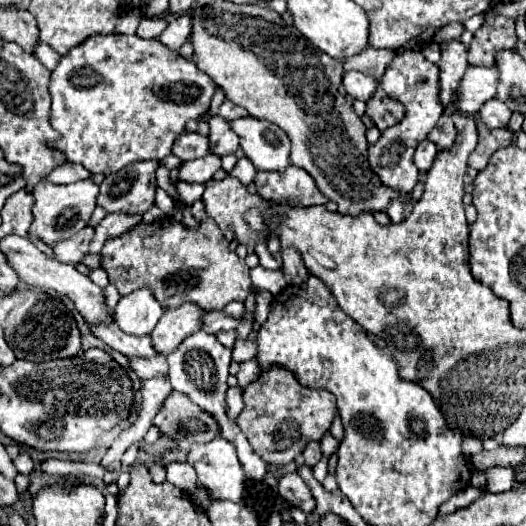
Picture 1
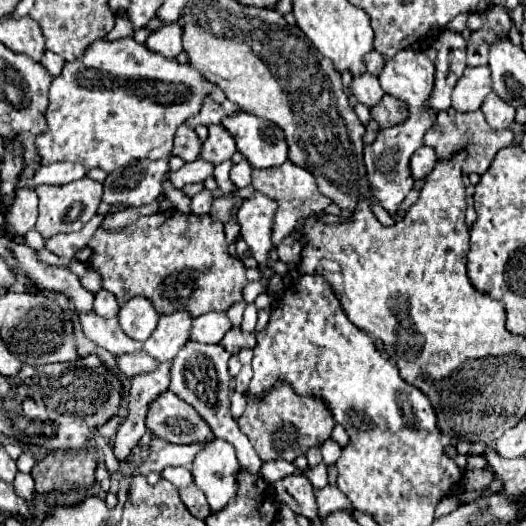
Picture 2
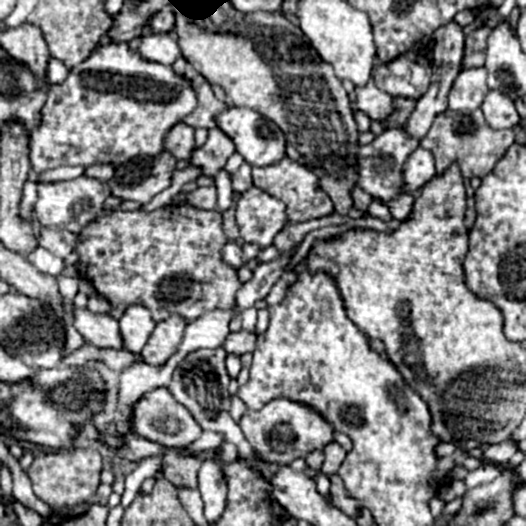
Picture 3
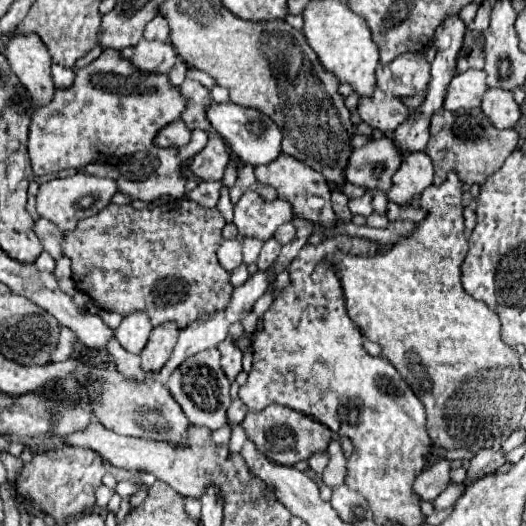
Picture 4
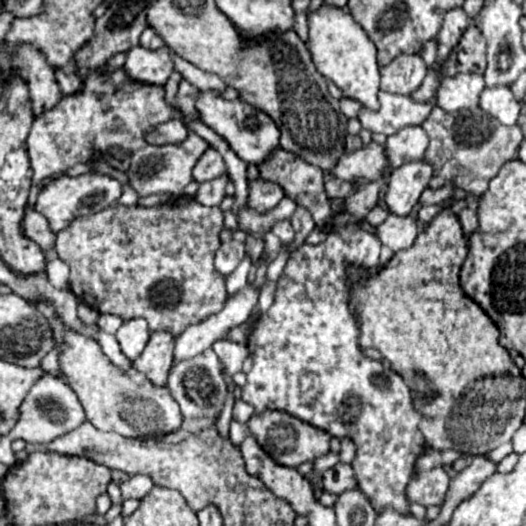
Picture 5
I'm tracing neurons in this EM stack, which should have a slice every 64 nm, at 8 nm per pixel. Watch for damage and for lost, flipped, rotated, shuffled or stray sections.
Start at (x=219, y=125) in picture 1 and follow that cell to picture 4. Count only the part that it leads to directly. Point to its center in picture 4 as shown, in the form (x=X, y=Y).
(x=210, y=164)

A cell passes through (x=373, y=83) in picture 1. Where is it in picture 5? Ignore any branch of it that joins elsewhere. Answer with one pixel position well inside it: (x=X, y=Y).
(x=395, y=112)

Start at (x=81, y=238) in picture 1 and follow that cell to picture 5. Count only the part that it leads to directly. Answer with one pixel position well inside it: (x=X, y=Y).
(x=37, y=226)

